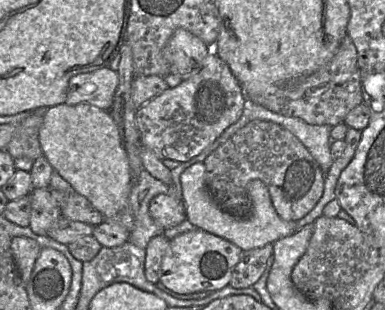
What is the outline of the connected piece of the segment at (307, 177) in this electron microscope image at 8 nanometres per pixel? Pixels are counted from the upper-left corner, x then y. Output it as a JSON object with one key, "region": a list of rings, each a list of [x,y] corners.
{"region":[[[270,121],[249,122],[203,162],[210,195],[223,210],[239,218],[248,218],[252,212],[248,184],[254,179],[265,183],[277,214],[286,221],[307,215],[324,191],[325,175],[308,149],[290,131]]]}

